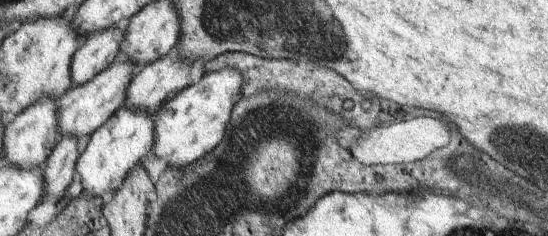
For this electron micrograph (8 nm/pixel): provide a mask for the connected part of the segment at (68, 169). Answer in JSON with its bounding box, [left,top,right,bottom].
[41,135,82,203]

